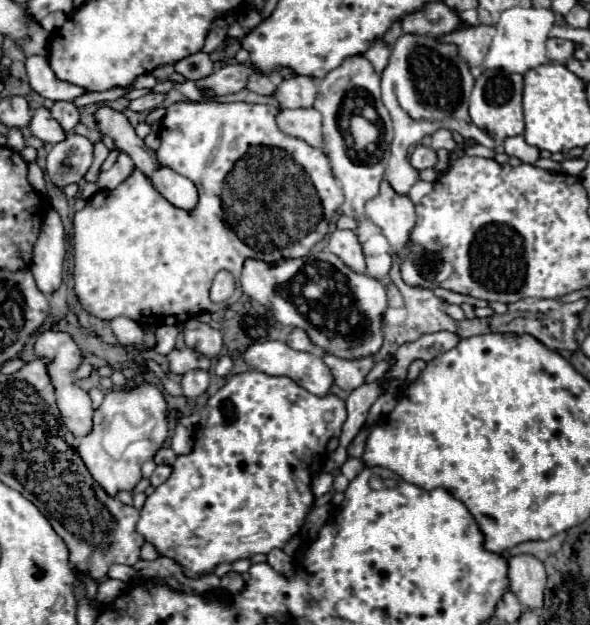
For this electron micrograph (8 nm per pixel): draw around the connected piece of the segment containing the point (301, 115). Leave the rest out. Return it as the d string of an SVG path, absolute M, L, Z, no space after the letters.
M297 108L297 110L281 110L277 114L279 128L295 138L305 140L307 144L319 148L323 144L321 132L321 114L315 108Z

